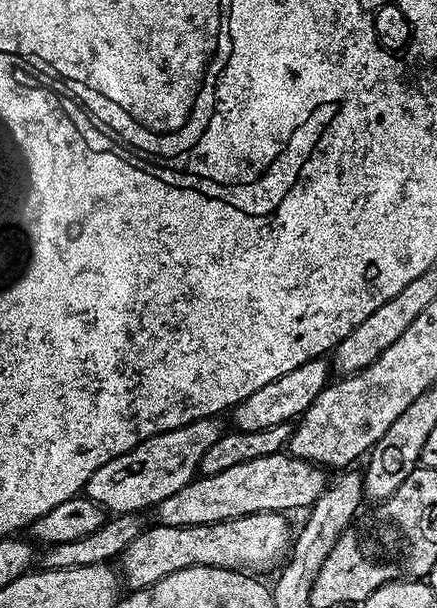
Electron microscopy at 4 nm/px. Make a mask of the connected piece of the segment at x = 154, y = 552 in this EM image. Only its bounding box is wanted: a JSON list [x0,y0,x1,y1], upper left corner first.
[118,514,294,591]

